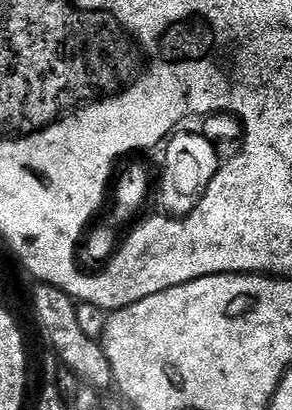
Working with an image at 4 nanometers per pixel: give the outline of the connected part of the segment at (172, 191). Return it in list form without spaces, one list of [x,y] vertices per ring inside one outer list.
[[[189,109],[189,113],[181,113],[181,117],[177,117],[177,121],[173,121],[173,125],[169,125],[169,131],[161,133],[161,137],[157,137],[155,143],[147,146],[149,153],[157,153],[157,157],[165,165],[137,165],[139,154],[133,149],[128,149],[125,153],[121,153],[121,157],[117,157],[117,161],[113,161],[113,169],[109,169],[109,205],[105,205],[105,209],[109,209],[109,213],[101,213],[101,209],[97,209],[97,213],[93,213],[93,217],[85,220],[85,225],[81,225],[79,235],[75,235],[71,239],[71,252],[69,253],[69,266],[76,273],[81,273],[81,277],[86,279],[95,279],[96,277],[105,277],[105,273],[109,273],[109,269],[113,265],[113,261],[117,261],[117,257],[121,257],[121,249],[125,249],[125,244],[129,242],[129,233],[137,233],[137,229],[143,228],[148,221],[189,221],[189,217],[193,217],[193,213],[197,213],[197,209],[201,209],[201,204],[205,202],[205,197],[209,197],[209,189],[213,189],[213,181],[217,181],[217,177],[221,177],[221,172],[229,165],[233,165],[233,161],[237,161],[237,157],[241,157],[241,153],[245,150],[245,137],[249,134],[249,125],[245,125],[245,117],[241,117],[241,113],[237,113],[237,109]]]

